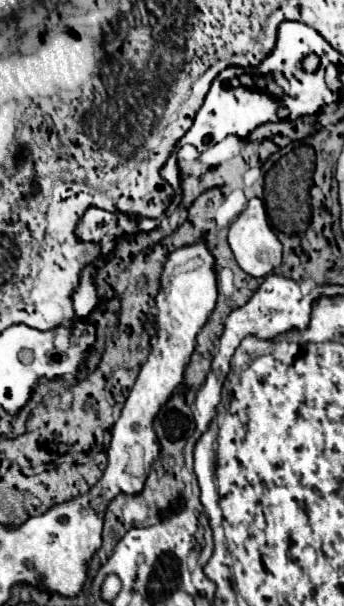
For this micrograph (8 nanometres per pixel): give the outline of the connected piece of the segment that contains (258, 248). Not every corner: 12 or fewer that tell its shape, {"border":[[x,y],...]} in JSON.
{"border":[[259,198],[229,226],[241,270],[265,278],[281,266],[281,242]]}

